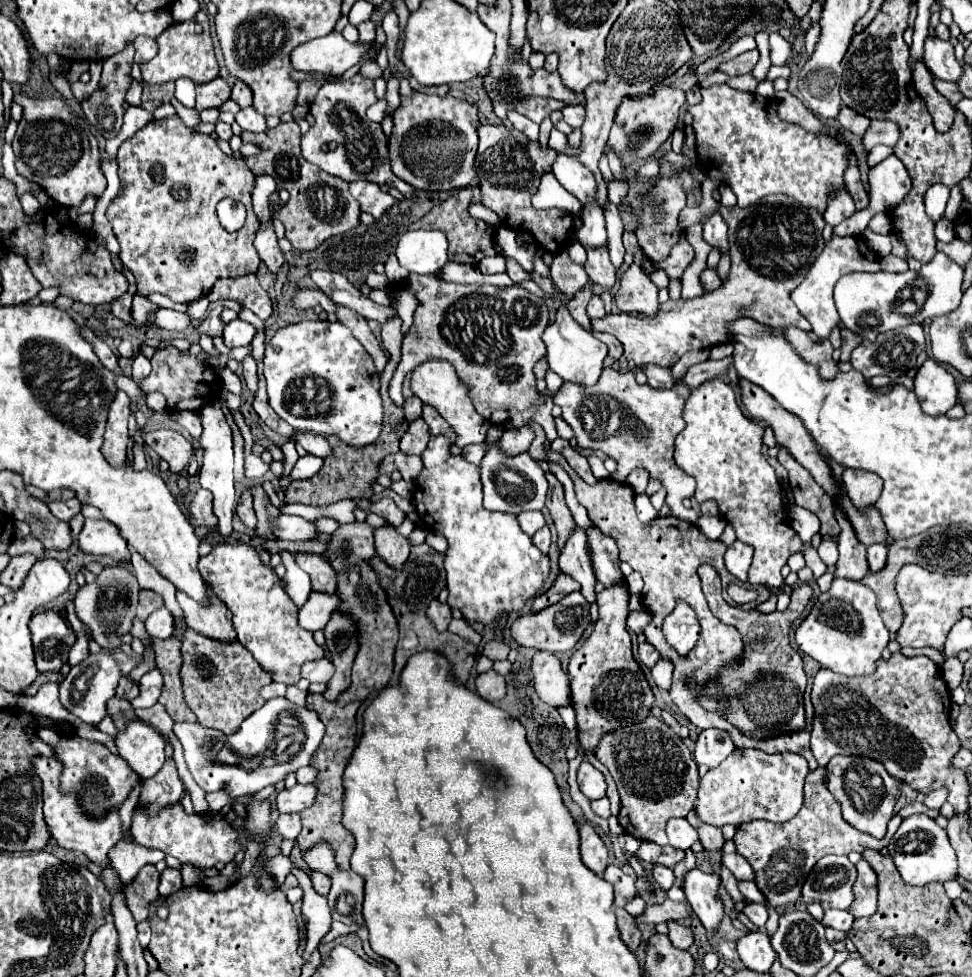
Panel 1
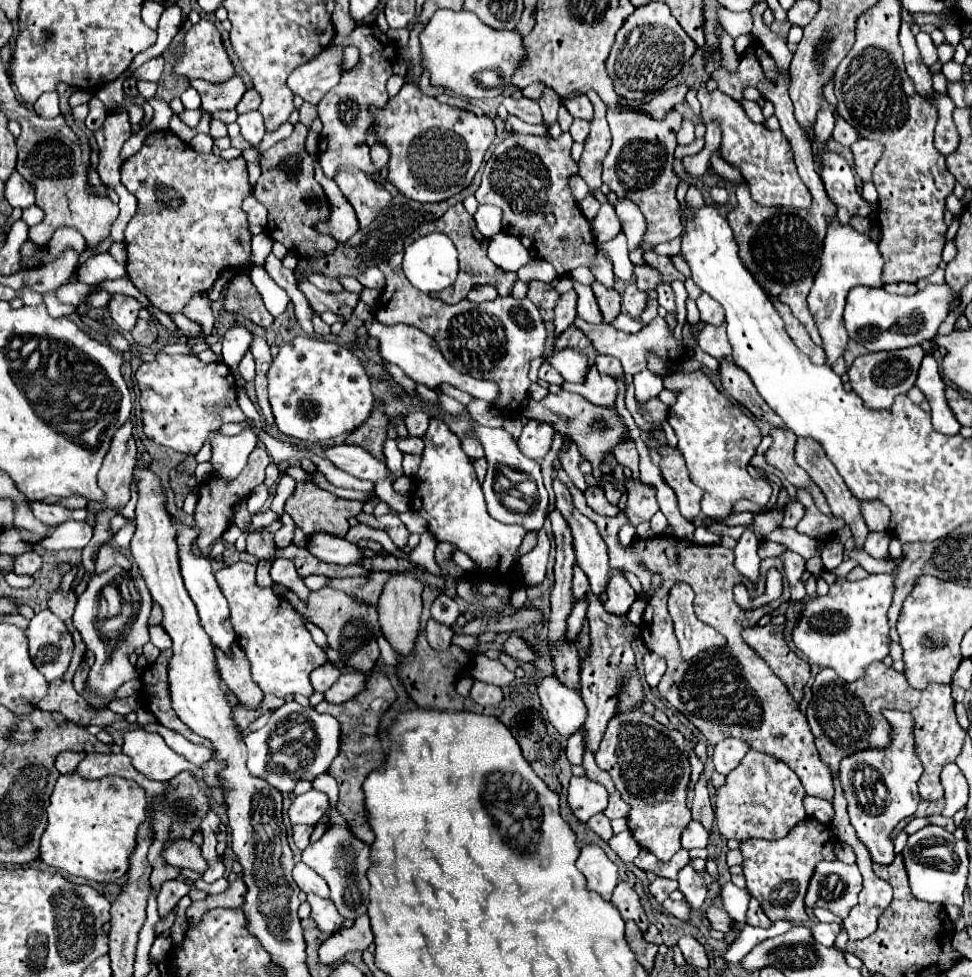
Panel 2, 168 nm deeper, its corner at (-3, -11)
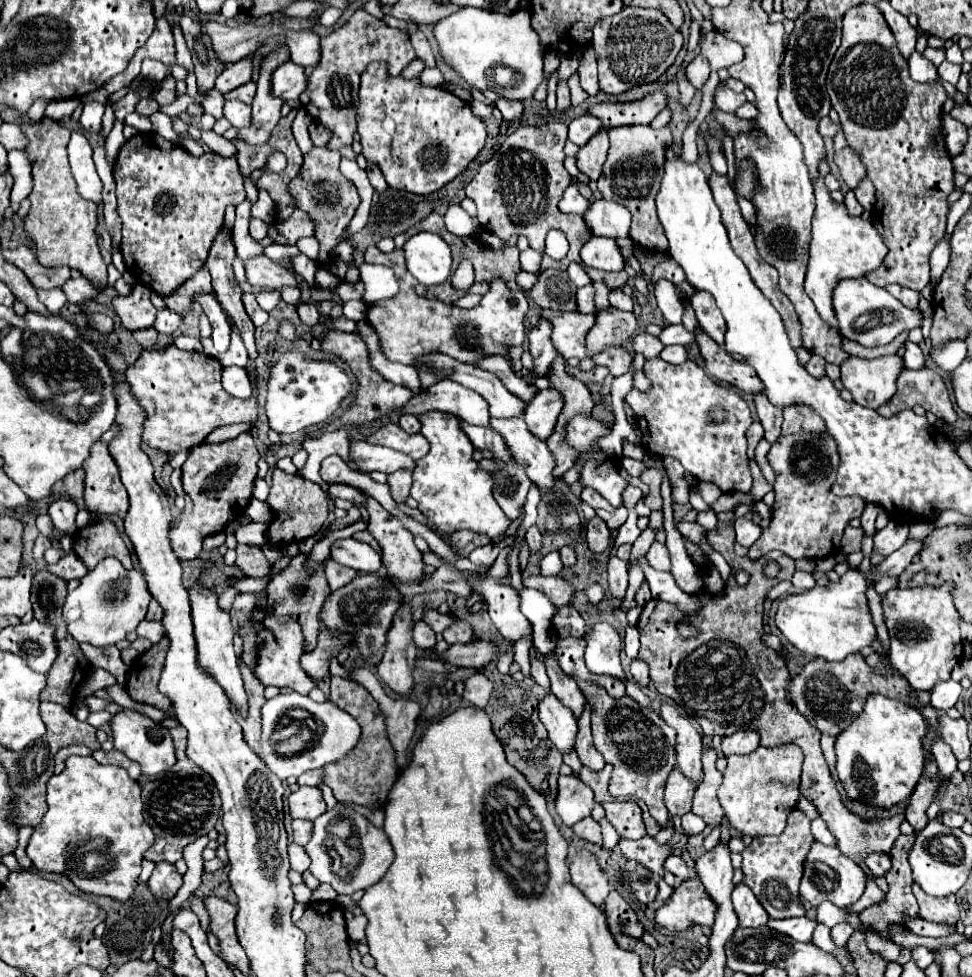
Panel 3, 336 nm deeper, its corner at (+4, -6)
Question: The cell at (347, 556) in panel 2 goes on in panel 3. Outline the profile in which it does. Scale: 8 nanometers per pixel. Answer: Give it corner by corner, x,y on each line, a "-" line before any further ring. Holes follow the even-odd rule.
340,539
334,543
330,557
346,567
356,569
358,573
376,573
382,567
382,557
368,543
356,539

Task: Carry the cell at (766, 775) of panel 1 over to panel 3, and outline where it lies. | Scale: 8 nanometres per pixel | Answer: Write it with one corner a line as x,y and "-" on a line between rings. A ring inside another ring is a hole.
798,745
758,747
748,755
728,755
728,767
722,773
718,799
726,811
730,827
750,837
780,835
786,827
786,817
800,799
800,775
804,753

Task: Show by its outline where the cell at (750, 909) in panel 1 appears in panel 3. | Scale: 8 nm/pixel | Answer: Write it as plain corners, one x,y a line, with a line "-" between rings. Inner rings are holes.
744,883
734,887
732,905
742,927
764,927
770,919
764,907
758,903
754,893
750,891
750,887
746,887

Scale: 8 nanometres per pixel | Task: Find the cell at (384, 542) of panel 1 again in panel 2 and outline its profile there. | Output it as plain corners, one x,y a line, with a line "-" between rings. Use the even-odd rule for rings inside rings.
409,570
405,572
389,572
389,578
383,586
383,592
379,596
379,624
381,630
385,634
385,638
389,640
389,644
393,646
395,652
399,654
407,654
413,650
413,642
415,642
415,632
419,630
419,616
421,616
421,600
419,600
419,586
421,582
415,580
413,576
409,576

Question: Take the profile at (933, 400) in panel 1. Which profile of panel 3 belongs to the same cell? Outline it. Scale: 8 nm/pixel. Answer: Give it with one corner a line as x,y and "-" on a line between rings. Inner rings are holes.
912,341
904,343
904,367
908,369
916,369
916,367
924,367
924,355
920,351
920,347

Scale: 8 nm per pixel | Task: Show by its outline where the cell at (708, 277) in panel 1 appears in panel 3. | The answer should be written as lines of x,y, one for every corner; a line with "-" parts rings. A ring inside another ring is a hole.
696,291
690,297
690,303
694,307
698,325
718,343
724,343
724,333
726,333
726,321
720,313
720,309
716,307
716,301
712,295
708,295
708,291

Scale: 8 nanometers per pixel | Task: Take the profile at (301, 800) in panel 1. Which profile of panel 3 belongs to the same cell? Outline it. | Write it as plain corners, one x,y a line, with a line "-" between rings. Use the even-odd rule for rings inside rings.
300,787
298,791
294,791
288,797
288,807
292,819
306,819
306,821
314,821
326,811
322,793
316,787

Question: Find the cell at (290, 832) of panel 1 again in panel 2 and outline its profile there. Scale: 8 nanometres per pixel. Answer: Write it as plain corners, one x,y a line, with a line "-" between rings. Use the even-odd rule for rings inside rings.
293,826
293,842
299,850
305,850
309,846
311,830
313,830
313,826

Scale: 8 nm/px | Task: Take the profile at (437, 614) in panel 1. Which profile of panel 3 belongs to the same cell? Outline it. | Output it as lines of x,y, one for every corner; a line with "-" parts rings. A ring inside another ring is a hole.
418,621
416,625
414,625
414,645
418,647
418,649
434,649
434,645
436,645
436,639
434,639
434,631
430,629
430,625
426,625
424,621

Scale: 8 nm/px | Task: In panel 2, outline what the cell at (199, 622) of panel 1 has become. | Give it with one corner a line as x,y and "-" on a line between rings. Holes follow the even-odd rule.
237,642
231,644
231,654
225,654
223,650
215,648
215,658
217,658
217,670
223,684
239,696
239,702
243,706
257,708
263,692
251,678
249,660
245,658
243,648

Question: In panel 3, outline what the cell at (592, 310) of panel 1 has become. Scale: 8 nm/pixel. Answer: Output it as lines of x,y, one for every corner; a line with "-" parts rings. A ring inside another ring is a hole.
592,285
580,287
578,293
576,293
576,299
578,299
578,311
580,313
592,313
592,307
594,307
594,287

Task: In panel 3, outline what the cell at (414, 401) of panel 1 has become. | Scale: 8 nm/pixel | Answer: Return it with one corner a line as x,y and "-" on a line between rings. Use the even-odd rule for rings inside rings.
410,413
402,415
400,421
398,421
398,425
400,425
406,433
418,433
418,431
420,431
420,421
418,421
418,417
414,417
414,415
410,415

